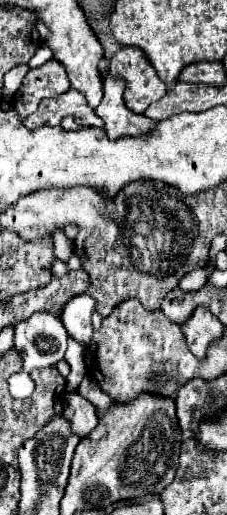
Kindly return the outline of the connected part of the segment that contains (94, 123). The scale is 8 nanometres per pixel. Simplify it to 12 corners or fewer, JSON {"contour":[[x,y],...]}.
{"contour":[[75,89],[43,99],[25,127],[59,125],[71,115],[81,127],[103,129]]}

